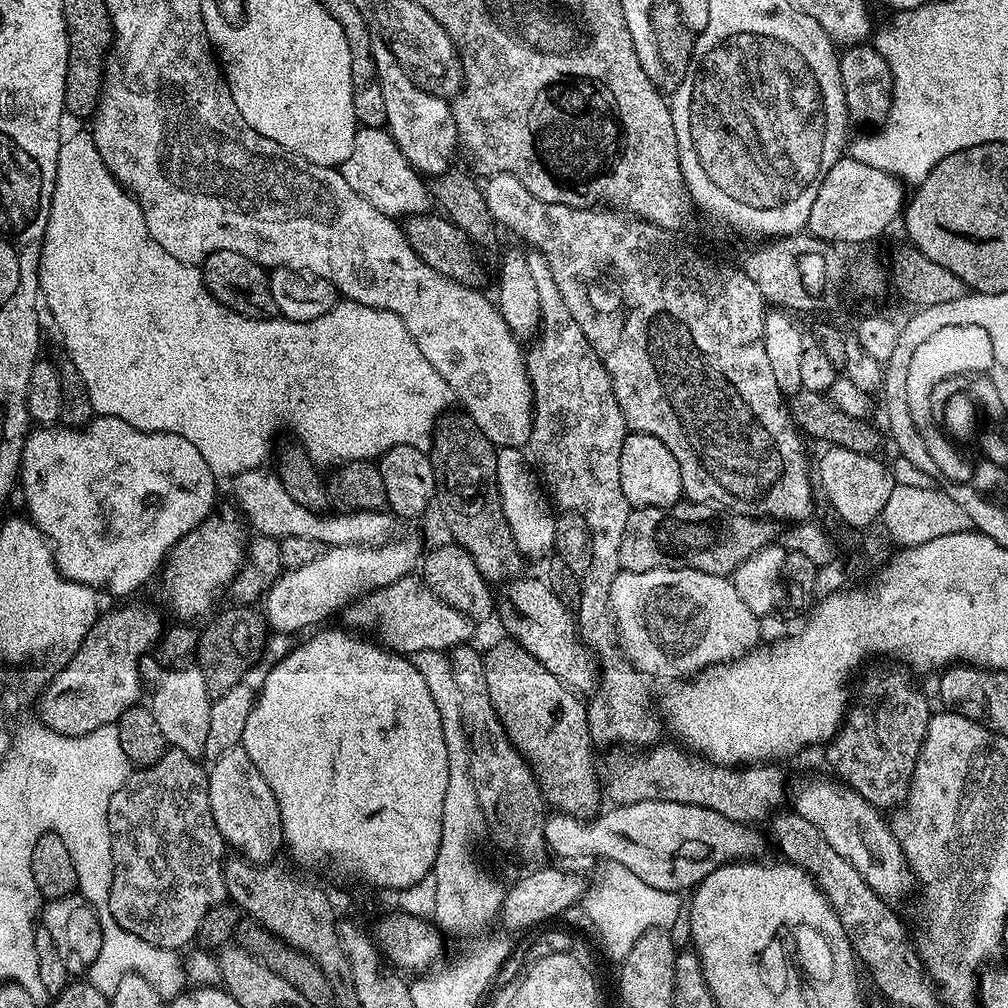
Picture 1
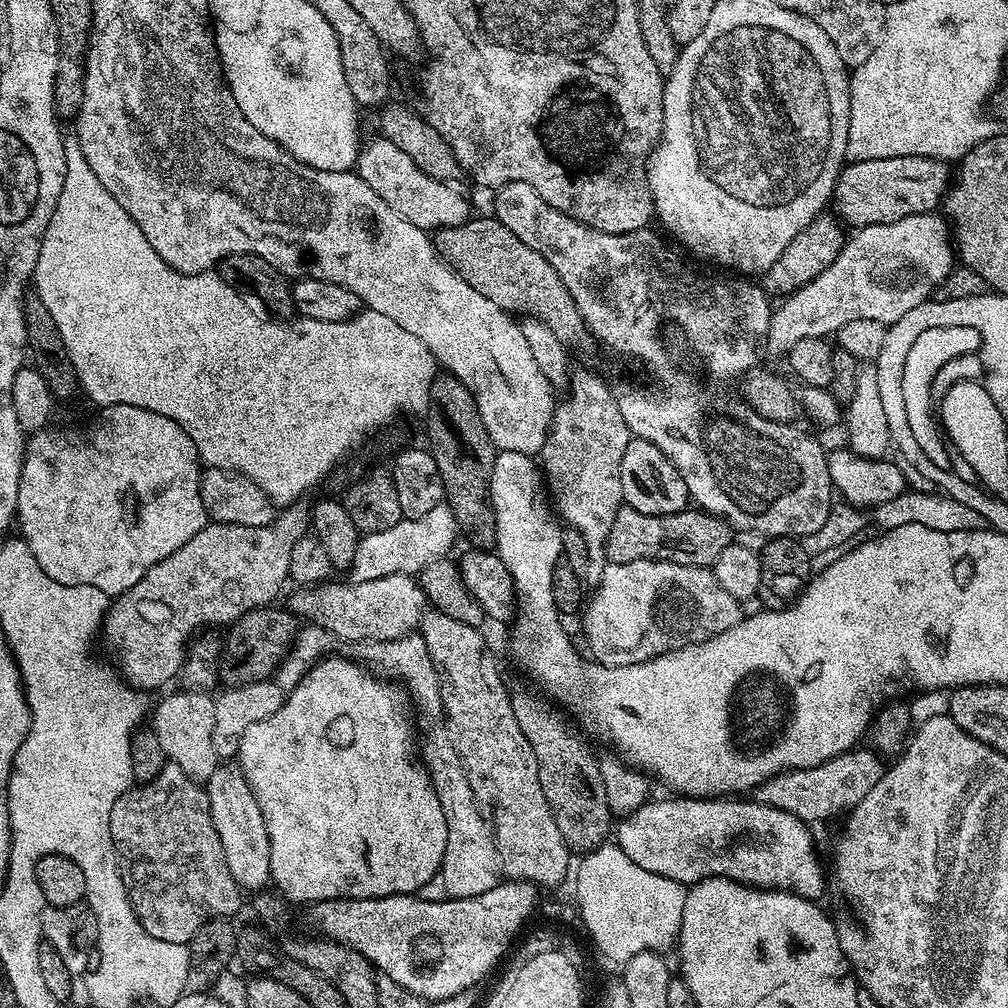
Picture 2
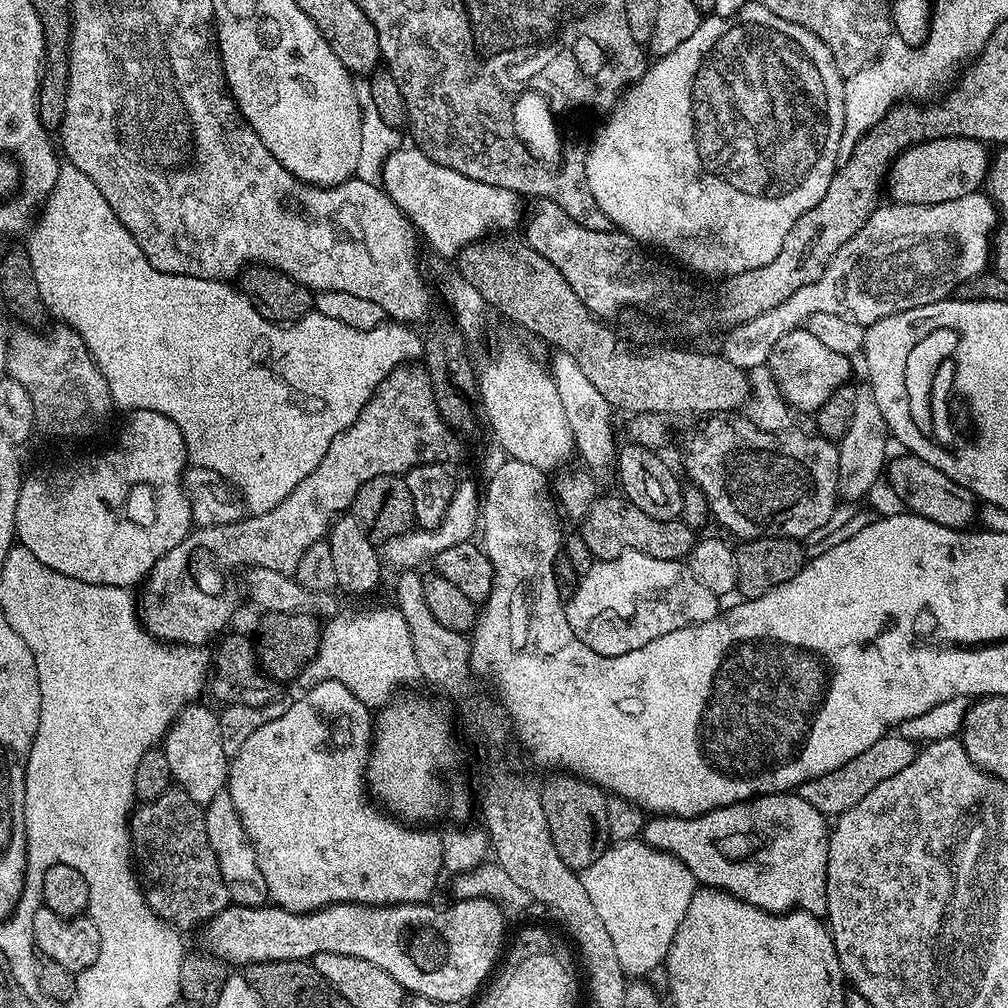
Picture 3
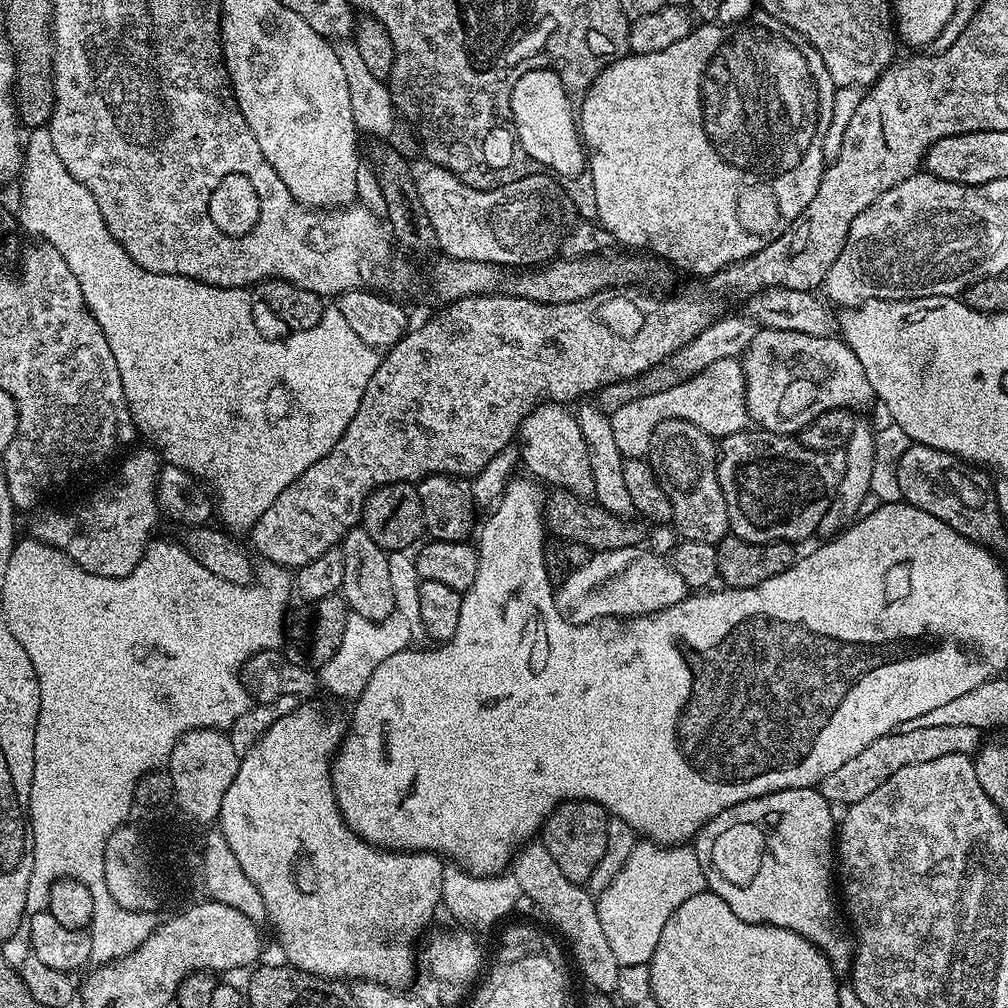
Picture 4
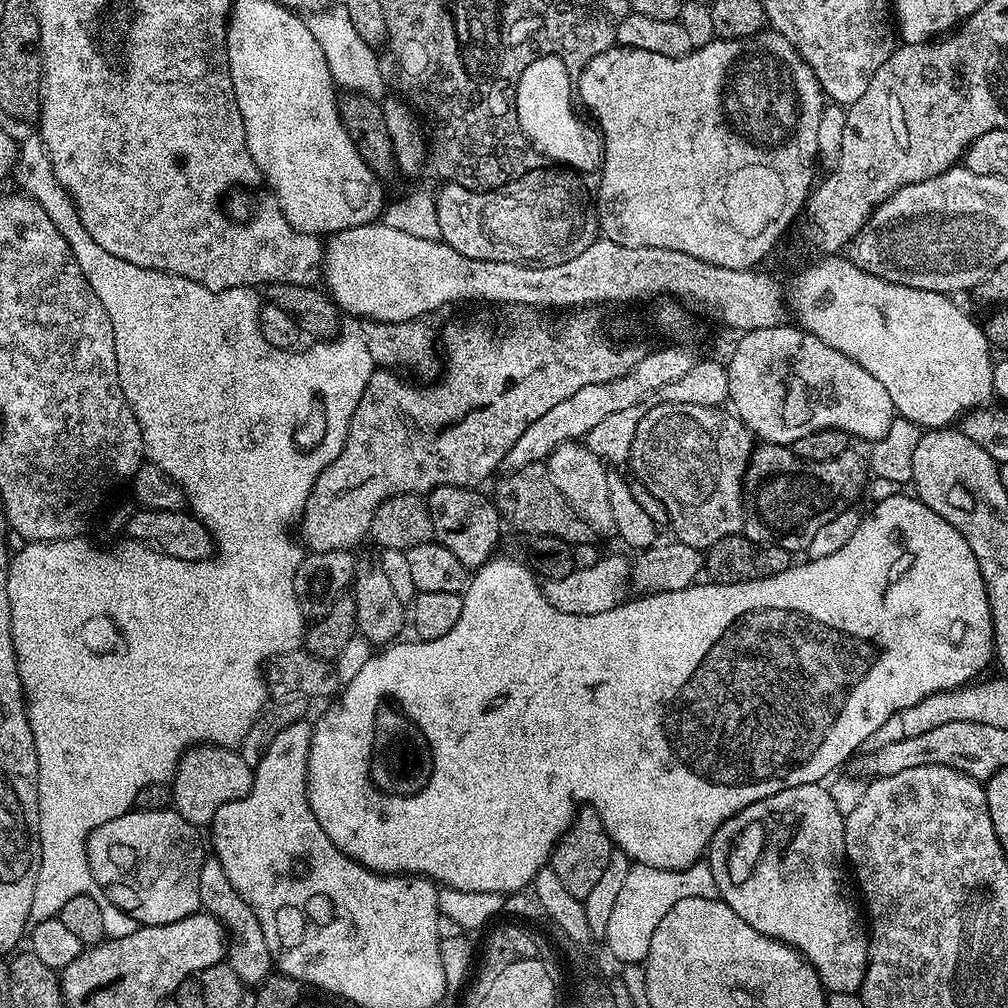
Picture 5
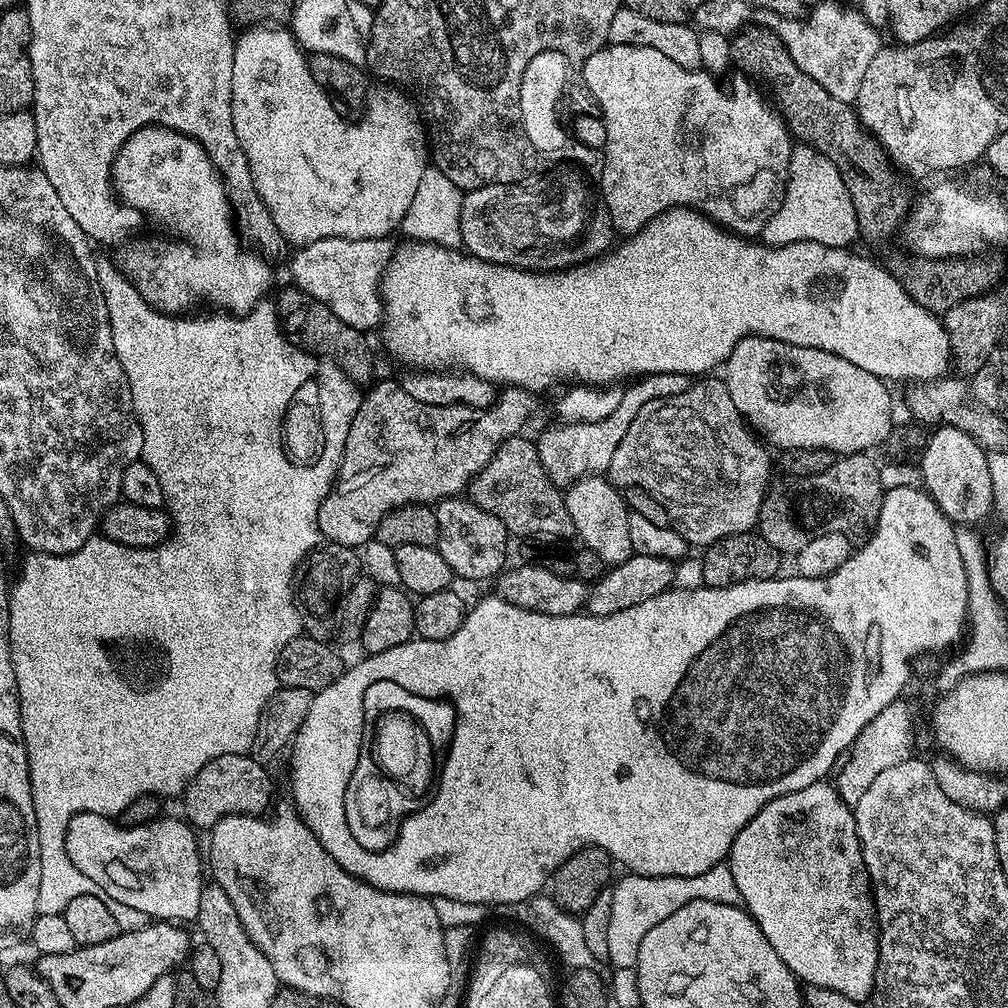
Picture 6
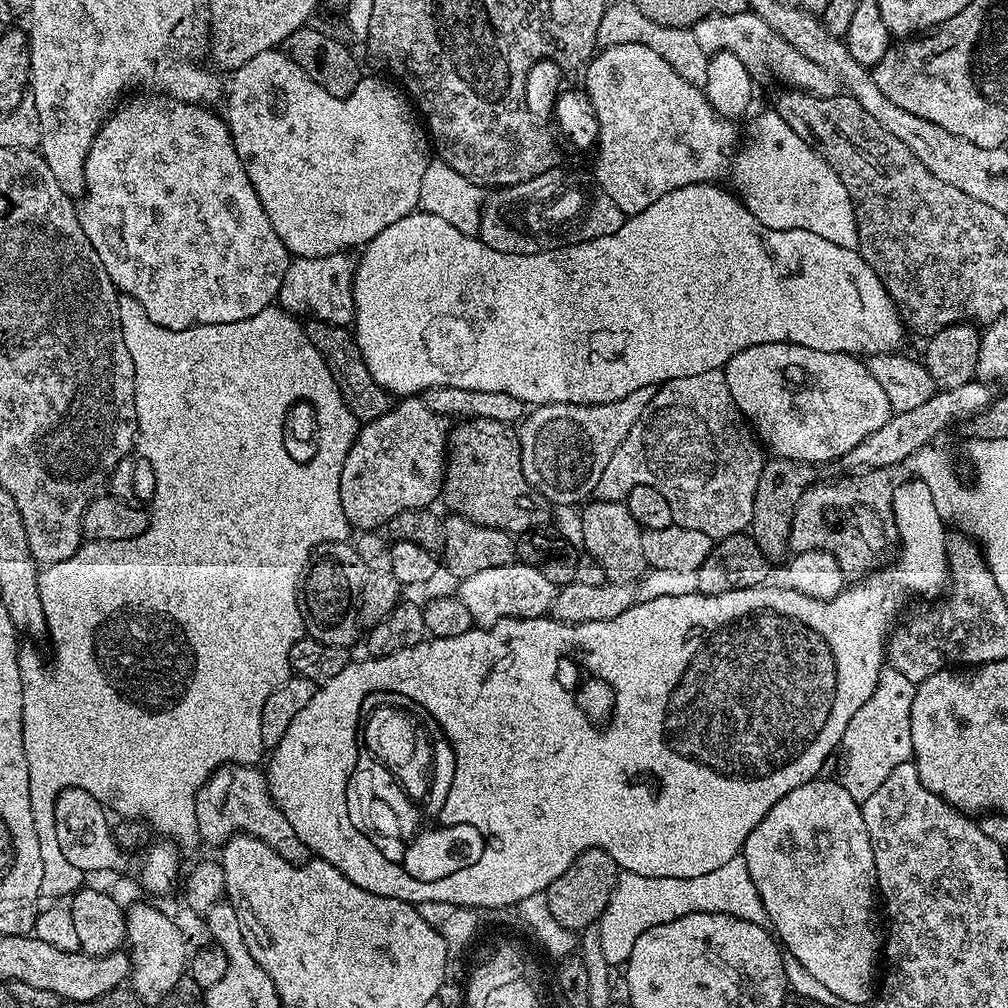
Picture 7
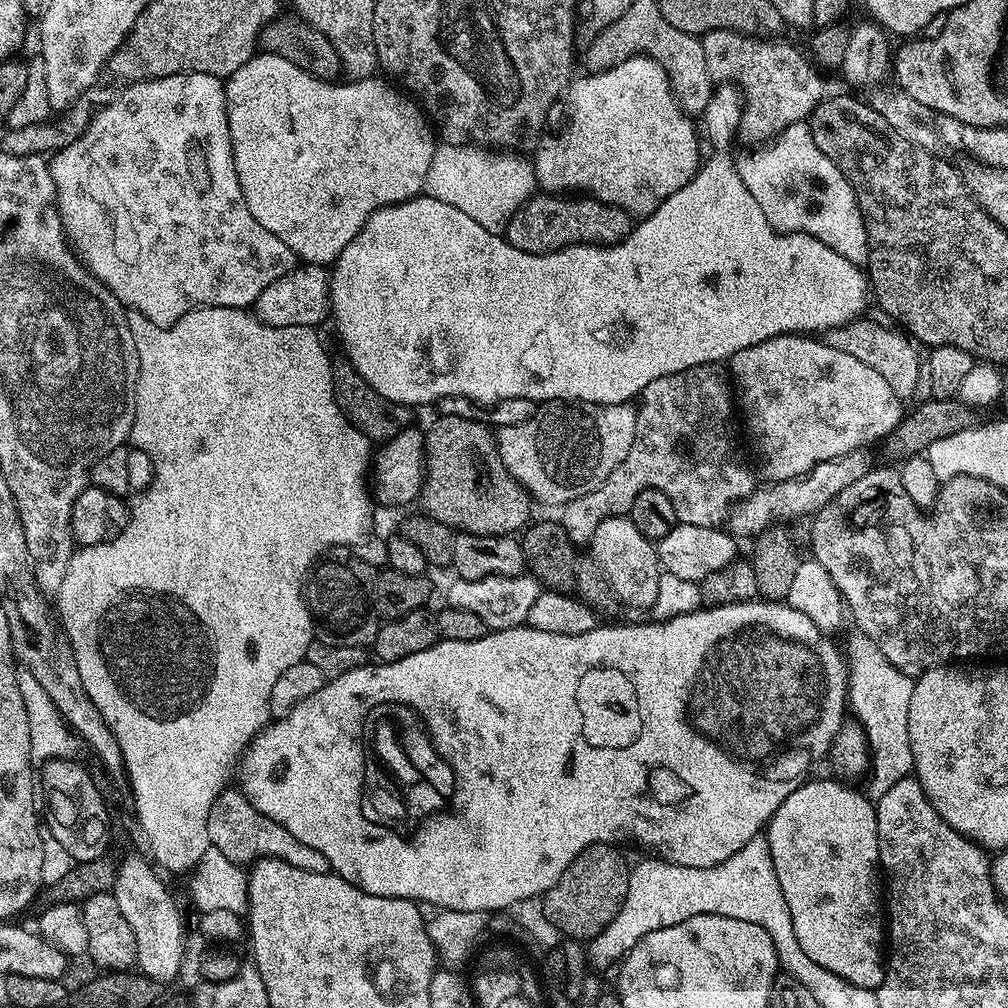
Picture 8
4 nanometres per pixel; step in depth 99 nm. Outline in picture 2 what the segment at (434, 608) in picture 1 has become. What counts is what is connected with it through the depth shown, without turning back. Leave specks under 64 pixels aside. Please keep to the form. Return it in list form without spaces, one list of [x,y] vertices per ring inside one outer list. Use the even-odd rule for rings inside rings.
[[[390,574],[386,578],[357,580],[355,583],[330,583],[297,587],[297,592],[286,603],[287,611],[309,625],[324,628],[337,641],[353,640],[357,646],[373,640],[397,640],[419,629],[426,601],[424,592],[413,577]]]

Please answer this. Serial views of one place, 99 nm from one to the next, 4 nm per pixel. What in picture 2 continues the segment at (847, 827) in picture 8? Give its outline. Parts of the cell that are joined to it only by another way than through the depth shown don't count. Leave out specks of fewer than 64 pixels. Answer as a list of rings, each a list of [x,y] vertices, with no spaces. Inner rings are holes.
[[[656,798],[649,799],[647,804],[643,804],[641,808],[639,808],[634,814],[630,814],[629,816],[623,817],[615,825],[614,828],[614,840],[615,843],[620,845],[620,849],[626,854],[626,858],[630,858],[630,862],[634,862],[634,866],[642,866],[642,870],[648,870],[650,874],[662,874],[666,878],[674,878],[674,882],[678,882],[679,884],[683,884],[685,886],[691,886],[699,882],[700,880],[705,880],[706,878],[710,878],[711,876],[721,876],[722,878],[726,878],[727,880],[737,880],[739,884],[747,884],[749,888],[759,888],[761,890],[779,890],[782,892],[794,892],[796,895],[801,896],[802,898],[806,898],[807,900],[819,901],[821,899],[820,895],[824,892],[824,876],[826,880],[826,874],[820,870],[820,866],[818,864],[818,860],[816,858],[816,844],[812,841],[812,832],[807,823],[805,821],[798,819],[798,817],[794,815],[790,815],[786,811],[780,811],[777,808],[770,807],[768,804],[762,804],[759,802],[755,802],[750,800],[750,802],[744,802],[742,798],[668,798],[672,800],[656,800]]]

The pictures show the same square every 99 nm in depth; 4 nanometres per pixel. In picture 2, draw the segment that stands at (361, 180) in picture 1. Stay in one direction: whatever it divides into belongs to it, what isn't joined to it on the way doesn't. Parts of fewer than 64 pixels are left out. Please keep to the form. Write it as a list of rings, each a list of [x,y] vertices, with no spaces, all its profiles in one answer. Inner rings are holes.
[[[375,139],[361,147],[354,171],[367,182],[370,190],[374,190],[374,194],[378,194],[378,198],[382,198],[382,202],[386,202],[386,206],[390,206],[390,210],[425,230],[458,226],[469,219],[468,200],[456,189],[455,183],[430,178],[430,174],[420,170],[414,164],[414,158],[398,150],[394,142]]]

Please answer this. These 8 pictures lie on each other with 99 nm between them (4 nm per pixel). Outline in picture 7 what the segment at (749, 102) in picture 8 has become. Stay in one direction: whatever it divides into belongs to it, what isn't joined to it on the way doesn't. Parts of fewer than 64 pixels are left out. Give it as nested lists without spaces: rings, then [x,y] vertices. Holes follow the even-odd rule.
[[[749,10],[738,14],[714,14],[702,18],[692,28],[694,38],[698,38],[698,46],[706,53],[732,52],[739,58],[749,70],[761,68],[764,72],[773,72],[780,80],[785,80],[785,85],[796,90],[803,90],[814,96],[834,96],[837,95],[838,85],[822,66],[815,62],[810,62],[806,54],[801,54],[786,42],[762,18],[758,18],[756,13]]]

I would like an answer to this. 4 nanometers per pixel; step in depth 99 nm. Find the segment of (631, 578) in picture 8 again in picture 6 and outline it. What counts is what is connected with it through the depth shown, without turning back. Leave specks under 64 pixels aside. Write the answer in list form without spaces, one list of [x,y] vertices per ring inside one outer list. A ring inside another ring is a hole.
[[[603,475],[584,476],[575,484],[568,485],[564,492],[566,510],[576,527],[575,535],[580,536],[580,544],[594,550],[605,565],[615,566],[633,556],[630,544],[628,516],[630,509],[624,503],[621,489],[611,484]]]

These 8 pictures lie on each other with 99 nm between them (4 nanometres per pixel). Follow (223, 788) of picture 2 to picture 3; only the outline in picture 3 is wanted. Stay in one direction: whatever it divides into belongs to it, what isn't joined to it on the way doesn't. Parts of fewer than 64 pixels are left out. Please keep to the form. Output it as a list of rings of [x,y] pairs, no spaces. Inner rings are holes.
[[[225,790],[214,794],[214,798],[204,808],[206,822],[206,833],[209,834],[210,846],[213,847],[214,854],[220,863],[222,878],[225,880],[226,890],[229,891],[231,899],[238,904],[247,904],[249,906],[264,906],[269,903],[268,887],[266,878],[262,878],[262,870],[258,870],[256,861],[256,851],[251,840],[248,839],[246,830],[242,826],[242,818],[238,818],[238,810],[234,808],[234,802],[230,794]]]

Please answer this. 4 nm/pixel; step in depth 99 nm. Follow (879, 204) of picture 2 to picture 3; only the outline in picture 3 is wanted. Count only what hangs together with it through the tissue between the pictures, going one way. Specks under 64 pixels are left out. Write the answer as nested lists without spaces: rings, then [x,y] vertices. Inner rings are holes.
[[[943,136],[937,140],[922,140],[919,144],[905,148],[892,161],[886,177],[886,192],[897,204],[937,204],[960,200],[966,194],[981,191],[988,177],[988,162],[990,159],[989,145],[983,140],[971,140],[965,136]]]

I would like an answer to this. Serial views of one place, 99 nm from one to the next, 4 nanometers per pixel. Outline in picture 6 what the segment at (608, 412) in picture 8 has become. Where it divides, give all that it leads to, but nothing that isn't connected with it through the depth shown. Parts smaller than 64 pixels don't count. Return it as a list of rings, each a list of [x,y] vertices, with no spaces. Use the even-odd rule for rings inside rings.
[[[654,374],[637,379],[628,387],[623,389],[624,397],[618,406],[618,410],[614,410],[614,414],[610,414],[610,418],[602,418],[596,422],[582,422],[581,424],[561,423],[561,428],[548,428],[541,434],[540,440],[535,441],[538,450],[538,458],[542,462],[542,466],[546,470],[546,474],[550,478],[550,482],[557,488],[564,490],[568,485],[575,484],[576,481],[584,476],[595,476],[597,474],[607,473],[610,466],[610,458],[614,458],[614,450],[618,450],[618,442],[622,442],[622,438],[626,438],[626,430],[630,430],[630,422],[634,422],[634,418],[642,410],[642,406],[646,402],[654,402],[663,396],[673,396],[674,394],[682,394],[689,386],[689,377],[682,374]]]

